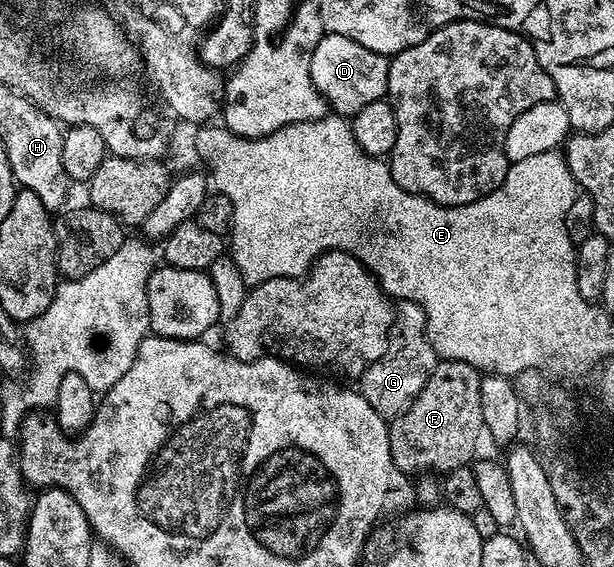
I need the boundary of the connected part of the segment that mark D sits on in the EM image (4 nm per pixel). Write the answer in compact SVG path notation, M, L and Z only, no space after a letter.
M340 34L325 35L312 52L310 81L314 83L315 93L330 103L331 113L352 118L364 110L364 106L386 96L389 69L390 60L387 57L368 50L360 42L352 42L352 38L344 38Z

